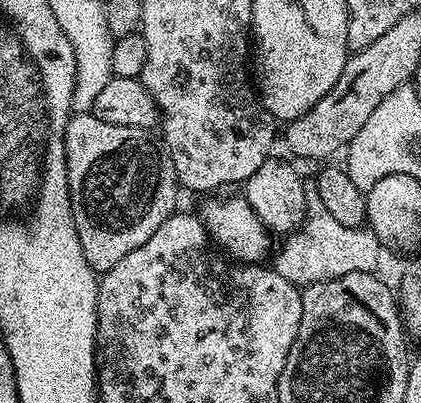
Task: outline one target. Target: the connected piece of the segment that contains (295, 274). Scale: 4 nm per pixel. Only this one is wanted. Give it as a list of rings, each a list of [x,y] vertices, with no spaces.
[[[316,188],[304,190],[306,209],[303,228],[292,232],[275,257],[273,269],[290,284],[302,289],[309,284],[323,283],[351,272],[374,272],[381,254],[381,246],[376,236],[367,227],[341,225],[326,209]]]

